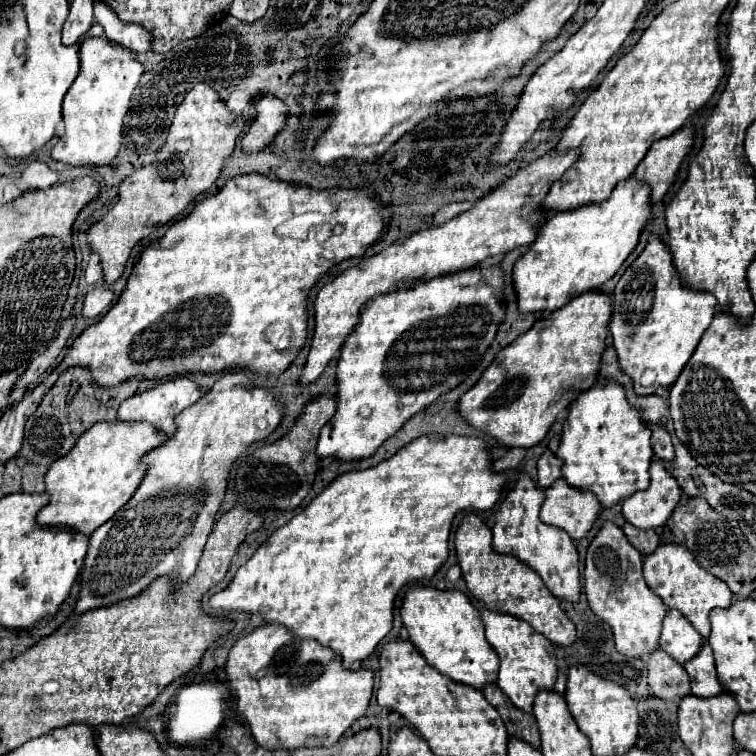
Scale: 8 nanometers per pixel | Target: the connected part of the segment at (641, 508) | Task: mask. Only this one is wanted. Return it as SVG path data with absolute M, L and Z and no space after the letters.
M653 462L649 474L649 488L633 492L629 498L623 500L623 516L639 528L663 526L681 500L681 488L677 480L669 476L661 462Z

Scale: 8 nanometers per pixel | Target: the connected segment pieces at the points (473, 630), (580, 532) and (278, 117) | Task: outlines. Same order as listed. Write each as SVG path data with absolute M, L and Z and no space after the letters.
M413 586L407 590L399 614L409 632L409 640L433 668L445 672L451 680L473 688L497 680L499 658L485 640L477 608L463 592Z
M559 478L549 488L545 488L541 520L567 530L573 540L579 540L591 530L599 510L601 504L591 494L591 490L575 488L567 484L565 478Z
M267 94L255 100L257 116L251 122L247 134L243 134L241 144L251 144L251 148L265 148L273 142L275 134L285 126L287 118L287 106L277 100L275 96Z

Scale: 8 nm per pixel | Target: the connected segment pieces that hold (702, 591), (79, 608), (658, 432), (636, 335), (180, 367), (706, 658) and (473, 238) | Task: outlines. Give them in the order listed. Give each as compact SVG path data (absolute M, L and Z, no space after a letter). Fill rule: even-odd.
M659 544L659 548L645 556L643 560L643 576L647 586L661 596L661 600L665 602L667 608L677 608L691 624L693 628L707 638L711 632L711 624L709 624L709 612L713 608L729 608L733 602L733 594L731 590L725 586L725 582L721 582L719 578L711 576L709 572L705 572L695 558L677 544Z
M241 372L219 378L199 402L183 410L177 416L175 434L165 444L153 448L141 458L147 472L137 492L111 520L107 520L89 536L85 566L79 576L79 596L73 614L79 616L95 608L105 608L123 600L137 598L157 578L169 578L173 582L173 588L179 590L197 570L197 562L227 490L229 468L251 442L267 438L279 426L281 418L283 410L279 402L261 388L249 388L247 378Z
M651 426L651 430L653 430L653 436L651 436L653 452L665 462L673 462L675 460L675 450L673 450L671 436L667 434L667 430L661 428L661 426Z
M649 234L643 252L619 278L611 300L613 316L609 330L613 346L619 356L619 366L633 378L637 394L653 394L657 386L671 386L677 380L677 374L683 370L703 332L709 328L717 306L711 292L693 290L681 284L671 250L655 234ZM645 370L657 374L655 384L649 388L641 384Z
M257 174L233 178L221 188L221 192L201 200L187 218L181 218L175 224L171 224L171 228L165 232L165 236L161 240L157 240L155 244L147 246L141 252L141 258L135 264L135 268L133 268L133 272L127 280L127 286L125 286L123 294L119 296L117 304L113 304L111 310L97 324L91 324L89 328L85 328L79 334L79 338L73 342L73 346L69 348L63 362L45 380L45 386L53 386L53 382L59 378L59 374L65 372L71 366L89 368L93 384L97 388L103 388L103 390L105 388L115 388L121 382L129 380L131 376L143 376L145 380L163 380L165 376L171 376L171 374L179 374L179 376L181 374L195 374L195 372L215 374L215 372L223 372L227 368L247 368L249 372L253 372L257 376L281 376L305 344L305 336L307 336L307 294L309 294L311 286L331 266L339 264L341 260L353 258L353 256L363 256L365 250L385 234L387 222L389 222L389 210L385 210L385 206L367 190L363 190L363 192L343 190L343 188L339 188L339 190L313 190L313 188L305 188L305 186L303 188L293 188L287 182L271 180L267 176L257 176Z
M705 640L701 650L691 658L689 662L683 664L685 672L691 678L691 692L699 698L711 698L723 692L723 686L717 680L715 672L715 662L713 662L713 650L709 642Z
M575 150L565 154L547 152L545 156L537 158L535 162L513 174L501 188L495 188L487 196L477 200L467 212L437 228L415 232L401 246L389 246L327 282L315 296L315 334L303 374L299 378L299 386L307 386L319 378L329 360L343 346L351 328L357 324L361 306L371 298L391 294L401 288L411 288L417 282L429 282L439 276L457 274L475 268L481 260L489 256L529 246L533 234L537 234L539 222L543 220L541 202L549 192L549 186L557 178L561 178L561 174L575 160Z

